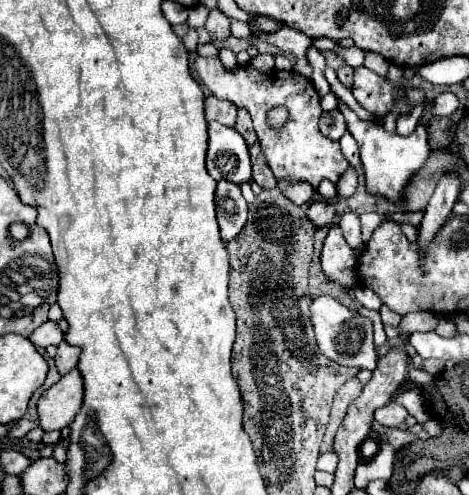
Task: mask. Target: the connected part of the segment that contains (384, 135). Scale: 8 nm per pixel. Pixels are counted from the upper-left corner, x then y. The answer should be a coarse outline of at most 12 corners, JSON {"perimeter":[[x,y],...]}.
{"perimeter":[[338,109],[360,147],[366,191],[404,205],[430,157],[426,125],[400,137]]}

